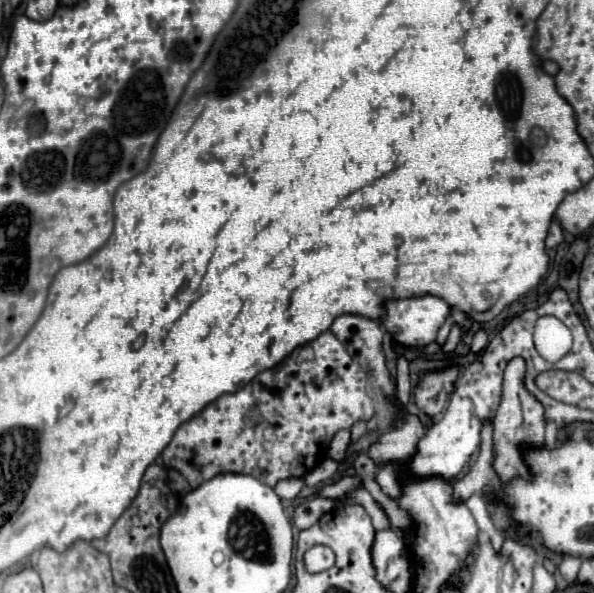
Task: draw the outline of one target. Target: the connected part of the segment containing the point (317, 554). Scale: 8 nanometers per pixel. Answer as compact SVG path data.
M326 545L312 547L304 555L304 565L306 565L306 571L310 571L310 573L326 571L334 565L334 551L330 551L330 547L326 547Z

